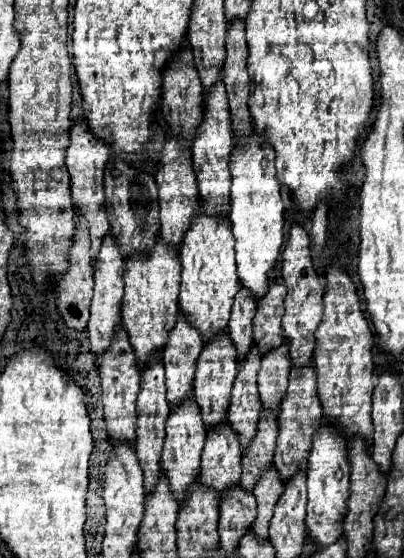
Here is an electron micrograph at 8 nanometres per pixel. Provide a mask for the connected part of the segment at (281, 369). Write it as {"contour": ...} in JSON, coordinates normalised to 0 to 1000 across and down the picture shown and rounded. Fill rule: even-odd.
{"contour":[[[698,616],[649,642],[649,659],[639,667],[639,703],[649,728],[683,735],[683,746],[693,738],[693,713],[703,713],[703,699],[713,695],[718,659],[723,652],[713,638],[713,616]]]}

